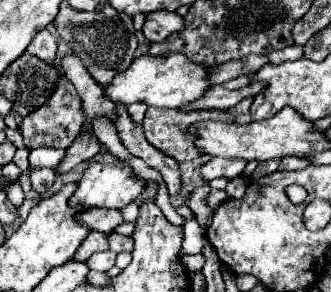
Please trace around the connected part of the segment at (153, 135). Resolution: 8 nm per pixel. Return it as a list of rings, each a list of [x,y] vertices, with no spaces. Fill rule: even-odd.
[[[148,107],[146,117],[142,121],[146,139],[156,149],[176,159],[178,163],[194,161],[202,153],[194,145],[196,135],[190,133],[190,127],[196,121],[206,119],[228,119],[226,111],[220,109],[200,109],[200,111],[182,111],[182,109],[156,109]]]

